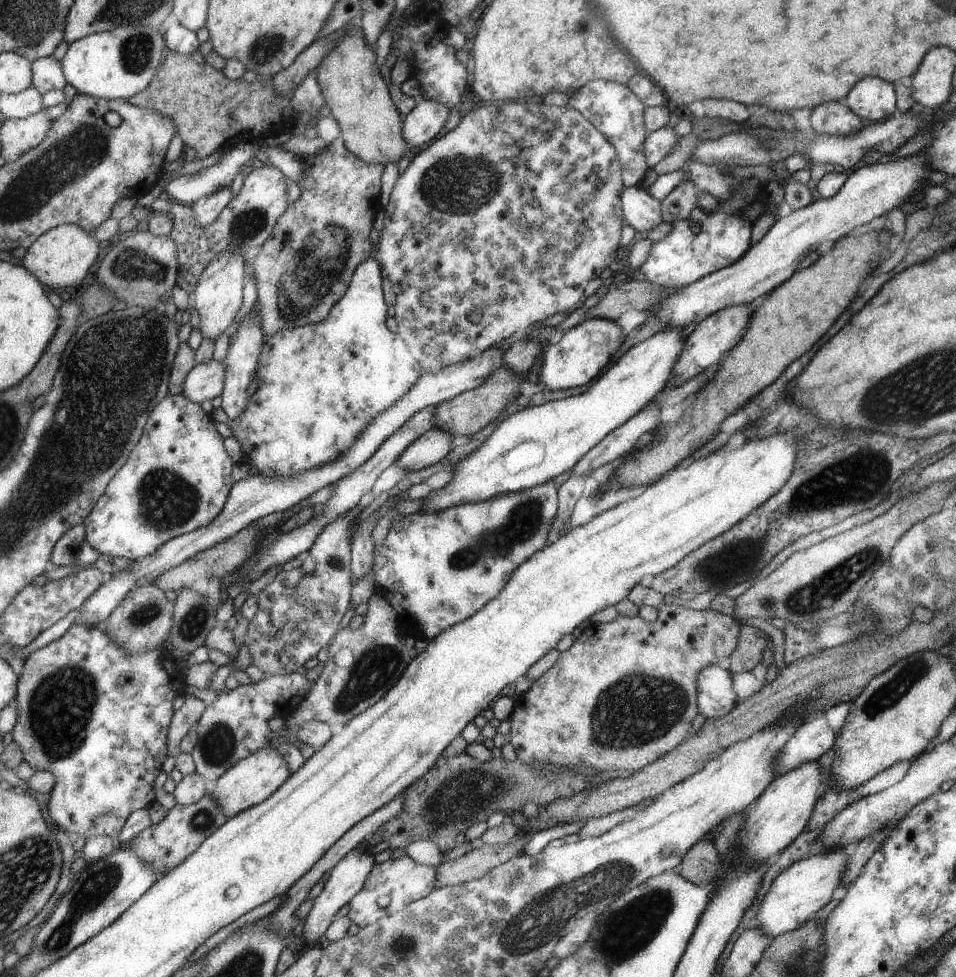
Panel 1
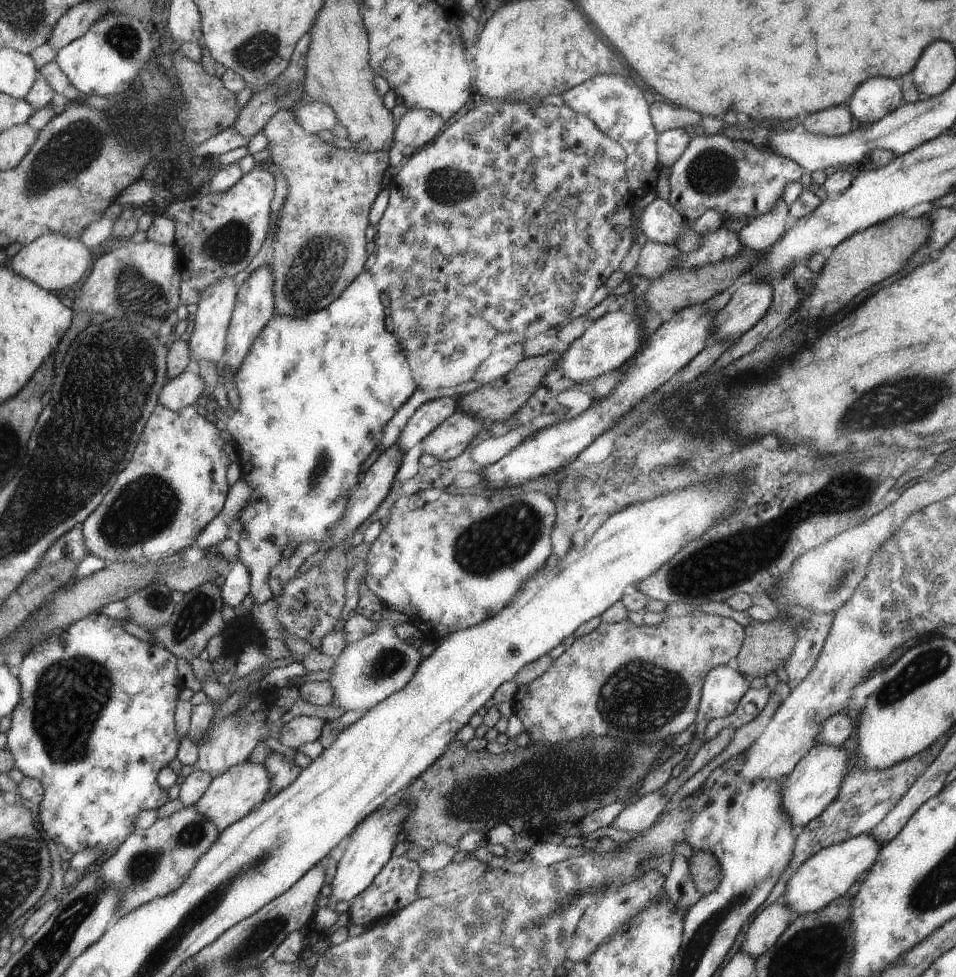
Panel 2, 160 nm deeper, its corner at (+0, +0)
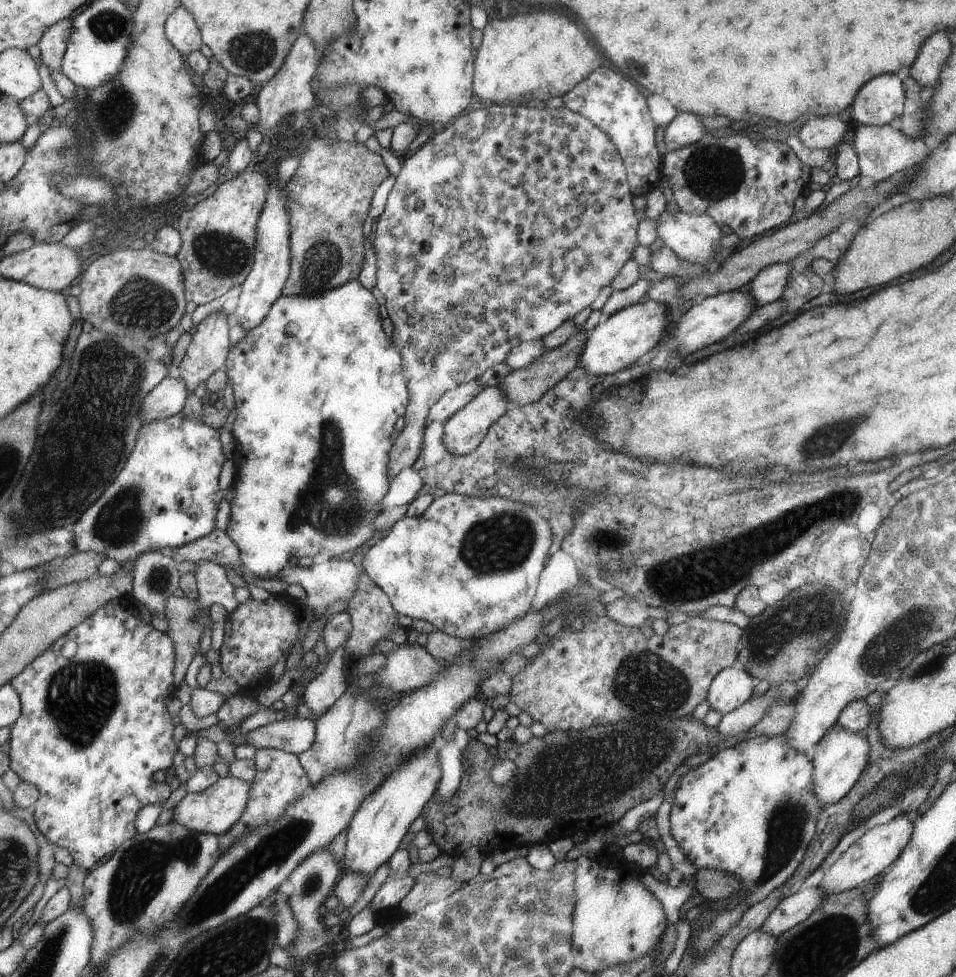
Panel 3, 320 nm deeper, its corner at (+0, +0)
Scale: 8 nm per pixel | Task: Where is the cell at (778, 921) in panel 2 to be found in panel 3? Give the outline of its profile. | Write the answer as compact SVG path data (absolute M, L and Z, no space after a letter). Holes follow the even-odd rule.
M813 886L791 894L791 897L783 898L783 901L765 916L765 922L759 930L777 939L779 934L805 920L817 906L820 906L824 897L821 888Z

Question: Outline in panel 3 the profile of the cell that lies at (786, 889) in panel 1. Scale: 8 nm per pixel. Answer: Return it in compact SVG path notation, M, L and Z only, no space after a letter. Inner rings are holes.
M899 814L887 824L881 824L867 830L861 838L857 838L845 852L827 868L823 870L823 876L815 888L821 888L821 892L826 896L829 894L839 894L843 890L856 888L857 884L861 885L863 880L869 881L874 876L882 873L894 863L895 858L903 851L903 846L910 841L913 823L906 814Z

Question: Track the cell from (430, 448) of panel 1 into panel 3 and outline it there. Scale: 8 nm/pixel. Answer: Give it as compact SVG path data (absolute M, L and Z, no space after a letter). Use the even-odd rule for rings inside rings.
M497 386L482 388L479 394L475 394L465 406L461 407L443 423L441 444L451 456L465 456L469 454L481 442L481 438L485 436L485 432L489 429L491 422L495 422L509 407L503 392Z

